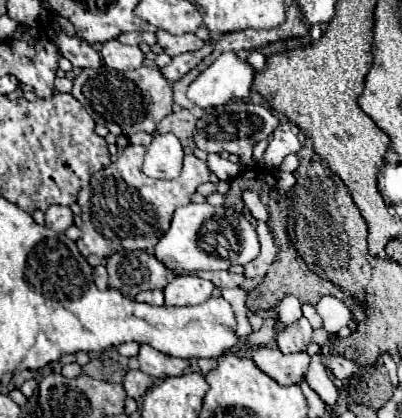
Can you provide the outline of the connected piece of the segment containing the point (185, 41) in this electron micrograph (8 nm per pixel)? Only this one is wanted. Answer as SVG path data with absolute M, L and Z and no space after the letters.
M157 31L157 43L163 47L163 51L171 57L187 53L187 51L197 51L203 47L203 41L197 39L193 33L185 35L171 35L167 31Z

